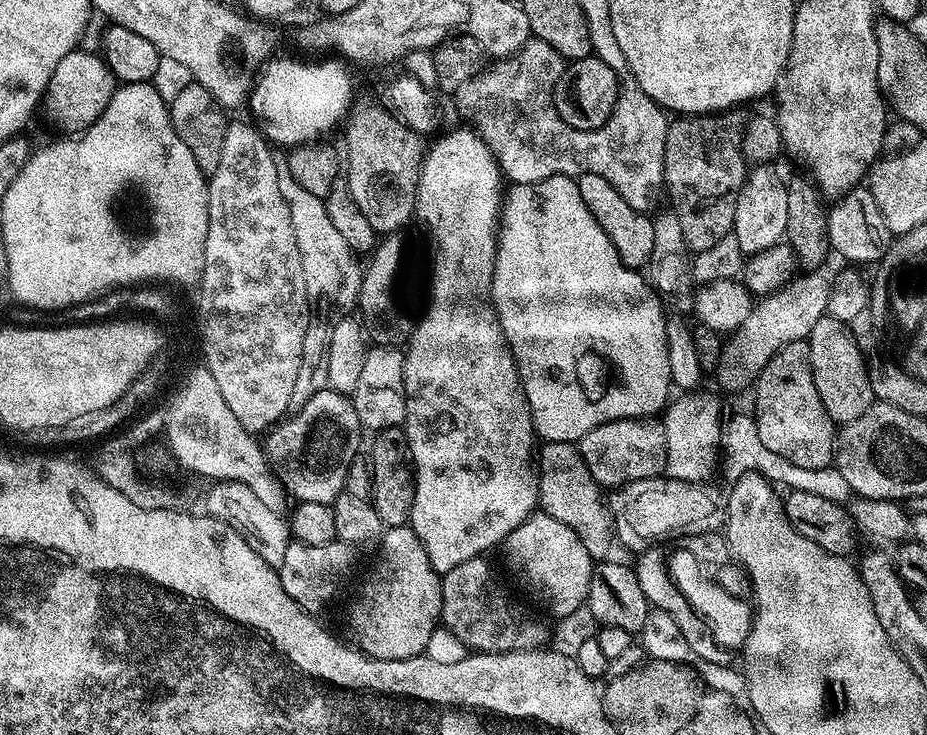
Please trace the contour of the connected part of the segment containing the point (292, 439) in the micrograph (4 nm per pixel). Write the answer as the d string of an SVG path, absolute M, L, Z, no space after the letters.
M325 390L314 394L314 398L310 398L310 402L306 402L300 412L293 412L283 422L277 423L267 433L268 441L265 439L262 447L272 465L272 471L288 489L289 497L300 502L331 504L344 491L346 470L350 470L350 462L354 462L361 451L360 432L362 433L362 425L351 399L343 392Z

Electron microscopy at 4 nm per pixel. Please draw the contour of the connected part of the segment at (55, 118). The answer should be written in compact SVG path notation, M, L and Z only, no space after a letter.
M77 50L66 54L66 58L54 66L54 74L50 74L48 88L44 91L42 112L48 115L54 127L64 131L61 133L79 134L102 115L117 87L118 79L103 55Z

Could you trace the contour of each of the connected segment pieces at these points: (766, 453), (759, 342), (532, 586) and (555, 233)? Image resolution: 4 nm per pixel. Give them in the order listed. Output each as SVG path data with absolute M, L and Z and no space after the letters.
M755 415L732 416L723 421L720 429L720 451L722 453L722 472L728 482L735 482L737 478L745 472L759 472L767 480L771 480L773 485L781 486L785 484L785 489L797 492L806 490L806 494L819 494L822 498L842 502L850 494L850 489L846 478L835 468L807 468L806 466L794 466L782 454L774 454L774 450L766 450L762 446L762 438L758 438L758 426Z
M816 270L807 271L804 277L802 277L803 275L795 277L786 287L782 287L778 291L772 292L770 295L759 299L753 305L746 322L740 325L729 337L730 342L724 350L724 356L720 364L720 382L724 387L730 390L738 390L744 387L747 382L749 385L749 382L753 381L756 376L759 375L759 372L764 368L766 362L768 362L782 346L789 345L790 342L808 338L815 323L828 311L827 304L831 281L828 278L825 279L822 275L824 274Z
M543 510L528 516L505 538L502 551L512 576L549 612L561 618L586 604L594 561L570 526L550 518Z
M551 176L533 184L512 184L509 189L509 192L507 189L502 196L490 299L504 331L508 349L516 359L516 368L520 372L520 384L524 388L532 411L532 426L536 429L537 437L544 442L553 440L570 444L579 442L585 434L594 430L594 426L602 426L606 422L635 416L652 418L663 413L670 400L668 391L673 391L674 385L670 378L670 362L666 350L666 313L662 305L651 304L654 292L652 285L646 282L645 277L637 269L627 268L620 261L618 250L614 250L614 242L606 238L594 214L586 210L586 202L582 202L582 194L578 194L578 186L573 177Z

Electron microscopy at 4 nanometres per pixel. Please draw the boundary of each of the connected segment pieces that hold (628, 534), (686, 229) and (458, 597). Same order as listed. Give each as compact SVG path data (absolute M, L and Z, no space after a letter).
M664 474L652 480L622 485L608 500L615 539L640 554L646 546L659 545L662 542L659 540L679 542L686 536L706 534L710 526L723 525L726 520L725 493L708 486L695 480L673 480Z
M743 111L681 115L673 119L666 130L663 187L666 192L668 188L671 211L678 220L689 253L710 250L718 238L732 231L734 210L746 175L746 161L740 150L746 116L740 112Z
M475 556L454 570L443 573L441 584L441 612L443 627L453 632L468 650L478 652L527 652L541 647L550 632L532 616L527 616L512 601L512 596L496 581L492 568L484 556Z

